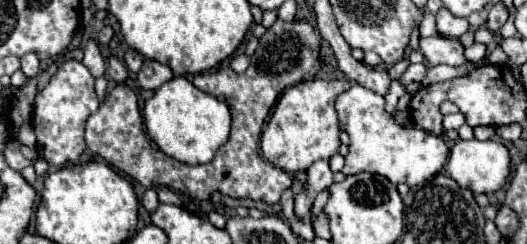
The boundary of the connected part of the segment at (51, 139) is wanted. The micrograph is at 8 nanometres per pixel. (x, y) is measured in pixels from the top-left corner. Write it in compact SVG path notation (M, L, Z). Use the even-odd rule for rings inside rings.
M65 60L49 84L37 94L33 110L33 130L37 134L37 148L41 158L51 166L61 168L69 162L77 162L85 152L85 122L101 106L95 94L95 78L77 60Z

